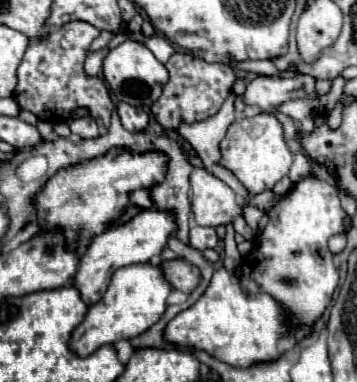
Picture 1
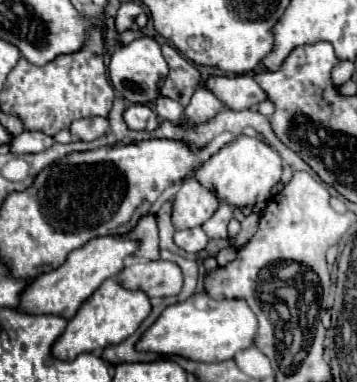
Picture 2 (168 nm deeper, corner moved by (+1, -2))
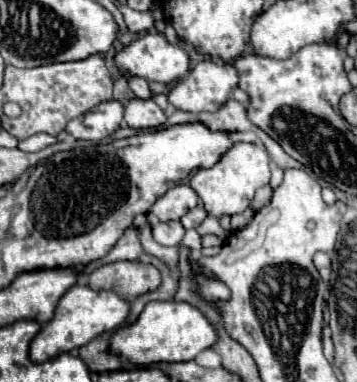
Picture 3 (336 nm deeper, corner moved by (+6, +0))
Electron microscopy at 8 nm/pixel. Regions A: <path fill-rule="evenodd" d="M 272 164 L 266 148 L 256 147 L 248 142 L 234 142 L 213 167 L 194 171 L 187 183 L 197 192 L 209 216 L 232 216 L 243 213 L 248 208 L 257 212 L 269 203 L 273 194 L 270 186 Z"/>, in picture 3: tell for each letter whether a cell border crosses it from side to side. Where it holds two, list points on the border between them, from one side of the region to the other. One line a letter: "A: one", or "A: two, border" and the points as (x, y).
A: two, border (269, 184), (264, 184), (255, 192), (249, 202), (250, 207)

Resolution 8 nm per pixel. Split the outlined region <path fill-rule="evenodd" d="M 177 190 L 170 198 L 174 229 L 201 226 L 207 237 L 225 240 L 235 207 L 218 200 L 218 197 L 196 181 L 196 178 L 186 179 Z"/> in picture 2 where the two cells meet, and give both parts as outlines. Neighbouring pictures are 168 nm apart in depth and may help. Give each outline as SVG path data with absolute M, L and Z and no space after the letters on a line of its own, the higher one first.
M196 178L186 179L177 193L171 195L171 222L175 230L190 229L192 227L202 226L204 221L210 219L221 201L211 193L210 189L201 185Z
M221 202L221 205L214 212L214 215L202 223L201 227L206 232L206 236L217 240L225 240L228 236L228 223L233 219L234 209L235 207Z

